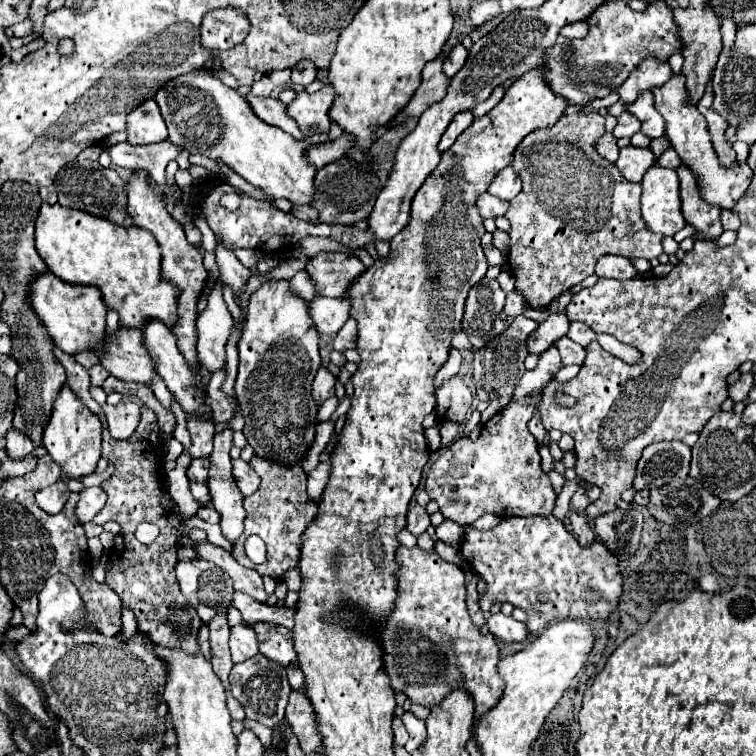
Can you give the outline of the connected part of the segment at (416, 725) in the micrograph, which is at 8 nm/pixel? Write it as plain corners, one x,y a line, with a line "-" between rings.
406,712
404,716
402,716
402,724
404,724
404,728
406,728
406,732
410,734
410,738
408,738
408,742
406,742
406,750
412,754
416,748
420,748
422,744
424,744
424,740
426,740
426,724
424,724
424,720
418,720
412,712

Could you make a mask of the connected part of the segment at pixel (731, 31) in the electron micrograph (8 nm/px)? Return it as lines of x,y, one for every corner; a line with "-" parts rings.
722,20
722,42
724,48
728,50
734,44
734,36
736,36
736,22
734,20

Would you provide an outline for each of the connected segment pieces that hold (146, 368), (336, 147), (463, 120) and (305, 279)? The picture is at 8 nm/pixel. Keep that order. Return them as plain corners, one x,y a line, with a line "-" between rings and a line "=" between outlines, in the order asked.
120,326
114,336
106,336
102,346
106,346
108,352
100,364
112,376
126,382
140,382
144,386
152,384
156,368
144,346
144,334
140,330
=
342,134
338,140
334,142
328,142
328,144
320,144
320,146
310,146
308,150
308,160
316,166
316,168
322,168
324,164
330,164
330,162
336,162
340,158
344,158
344,152
346,148
350,146
350,138
348,134
=
464,110
464,112
456,114
456,116
452,118
452,122
450,122
450,128
442,134
442,140
440,140
440,144
438,144
438,150
440,150
440,152
448,150
448,148
454,144
454,140
472,124
472,120
474,120
474,116
472,116
470,110
=
300,270
292,280
290,286
294,288
294,292
298,292
298,296
302,296
304,300
314,300
318,296
316,292
316,284
312,282
310,274
306,270

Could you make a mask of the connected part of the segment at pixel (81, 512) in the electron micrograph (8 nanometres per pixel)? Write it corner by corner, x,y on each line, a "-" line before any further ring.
84,488
76,506
76,518
84,524
90,522
106,504
106,494
102,488

